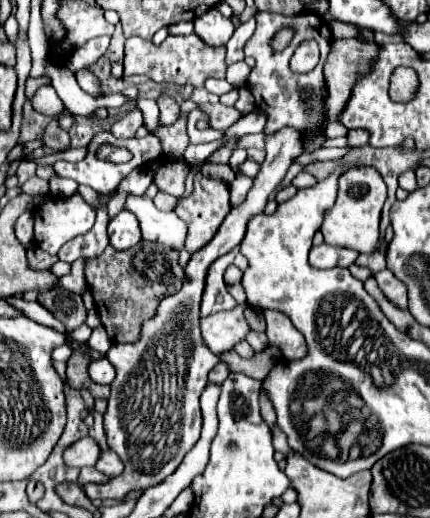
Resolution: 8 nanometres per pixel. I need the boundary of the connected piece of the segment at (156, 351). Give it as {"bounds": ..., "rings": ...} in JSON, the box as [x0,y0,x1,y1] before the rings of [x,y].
{"bounds":[83,128,303,500],"rings":[[[283,128],[283,132],[275,132],[275,136],[267,136],[265,138],[265,150],[267,150],[267,158],[261,164],[259,174],[255,176],[255,184],[251,188],[251,192],[247,194],[247,200],[239,206],[239,208],[231,208],[231,212],[227,214],[227,218],[223,220],[223,228],[219,228],[219,232],[215,234],[215,240],[211,240],[211,244],[207,244],[207,248],[195,252],[189,260],[189,264],[185,266],[185,280],[183,280],[183,288],[173,294],[173,296],[165,296],[153,318],[143,322],[141,328],[141,336],[137,342],[129,342],[129,344],[113,344],[107,352],[109,362],[115,366],[117,376],[111,382],[111,396],[109,396],[109,404],[107,404],[107,412],[105,412],[105,430],[107,430],[107,442],[109,446],[119,454],[119,458],[125,464],[123,474],[119,474],[115,480],[109,480],[105,484],[87,484],[83,490],[87,494],[87,498],[91,500],[123,500],[129,492],[141,488],[151,488],[159,482],[163,482],[169,474],[173,474],[177,470],[177,466],[181,464],[181,460],[185,458],[185,454],[195,446],[195,442],[199,440],[199,432],[201,432],[201,408],[199,408],[199,396],[207,384],[207,374],[209,370],[219,362],[219,356],[213,354],[207,344],[203,342],[201,336],[201,298],[205,292],[205,280],[207,280],[207,270],[209,266],[223,254],[231,252],[245,236],[245,228],[247,228],[247,220],[253,214],[263,212],[271,192],[279,186],[279,182],[283,180],[291,160],[295,156],[299,156],[303,152],[303,144],[299,140],[299,134],[293,128]]]}

